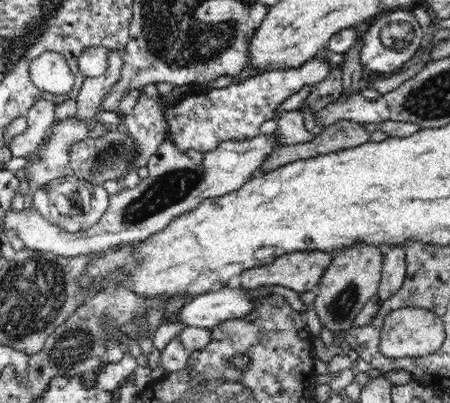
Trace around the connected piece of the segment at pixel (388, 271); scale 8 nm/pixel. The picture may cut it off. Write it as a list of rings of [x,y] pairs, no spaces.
[[[390,246],[386,256],[383,256],[383,266],[381,271],[381,282],[376,296],[380,298],[380,303],[391,298],[402,287],[407,276],[407,264],[405,259],[405,250],[401,246]]]

